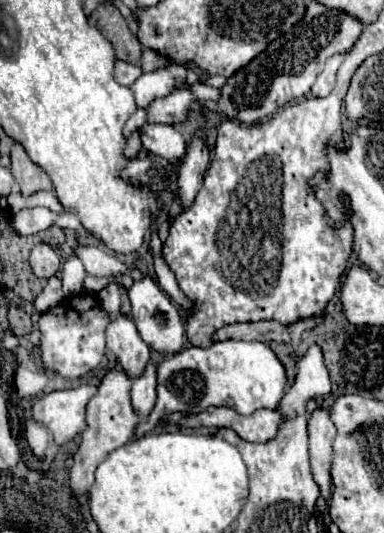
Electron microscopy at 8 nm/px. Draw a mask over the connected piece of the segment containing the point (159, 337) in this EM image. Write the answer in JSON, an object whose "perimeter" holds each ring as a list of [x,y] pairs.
{"perimeter":[[[145,274],[141,280],[135,280],[131,288],[127,288],[127,296],[131,300],[131,316],[135,320],[135,326],[141,334],[141,338],[157,352],[179,352],[183,346],[183,336],[185,336],[185,324],[175,308],[175,304],[169,300],[169,296],[159,288],[159,284]]]}

